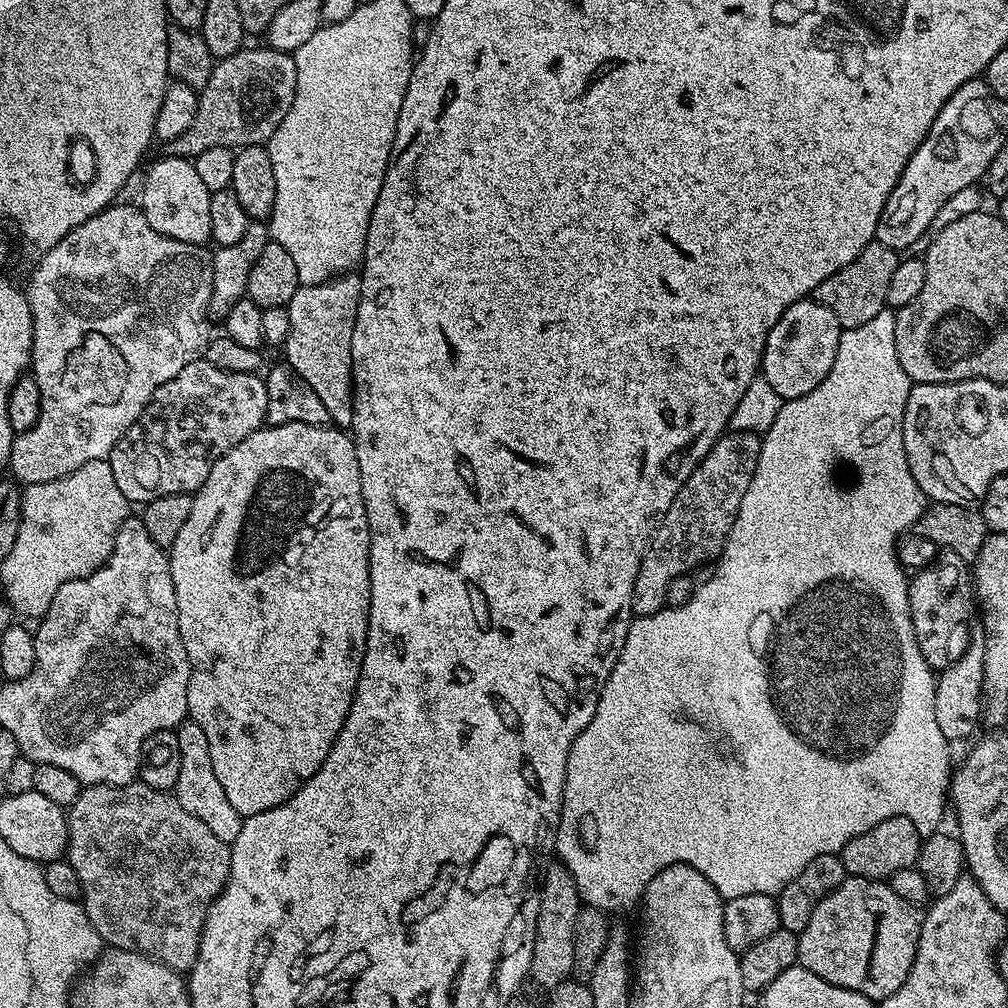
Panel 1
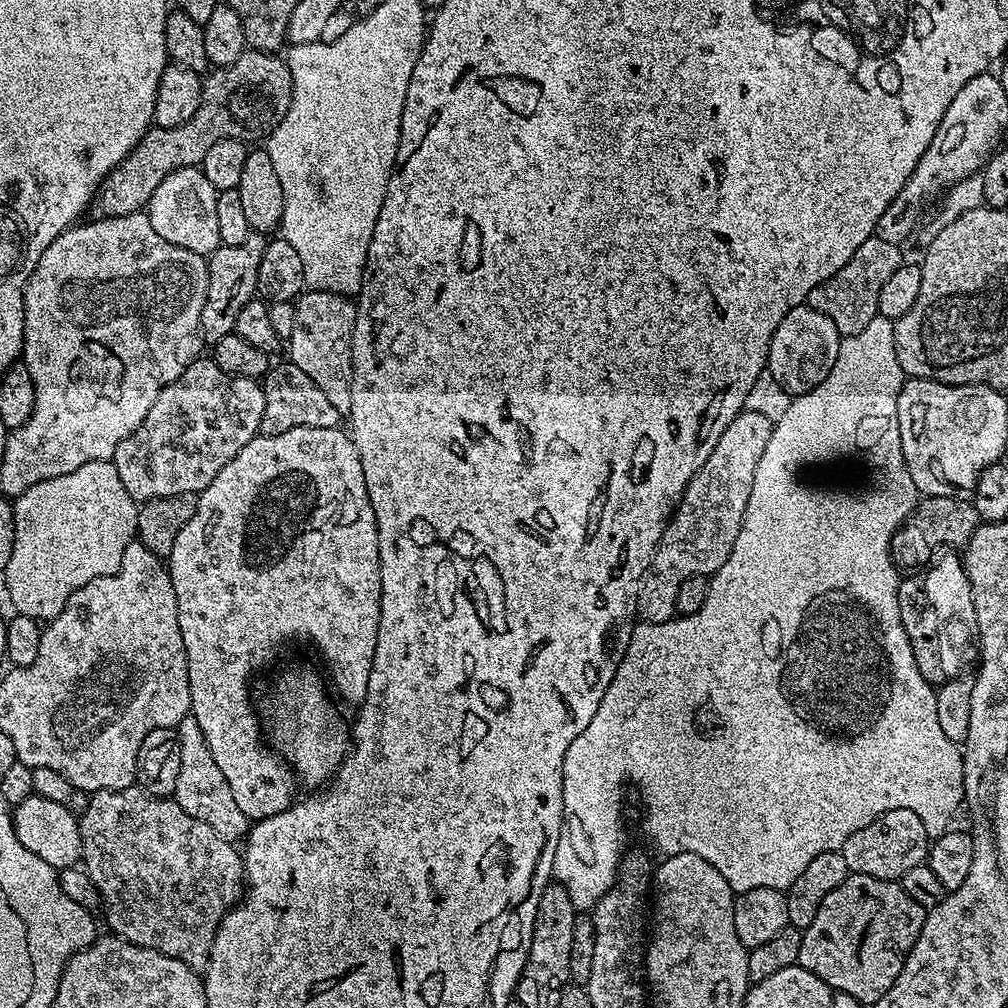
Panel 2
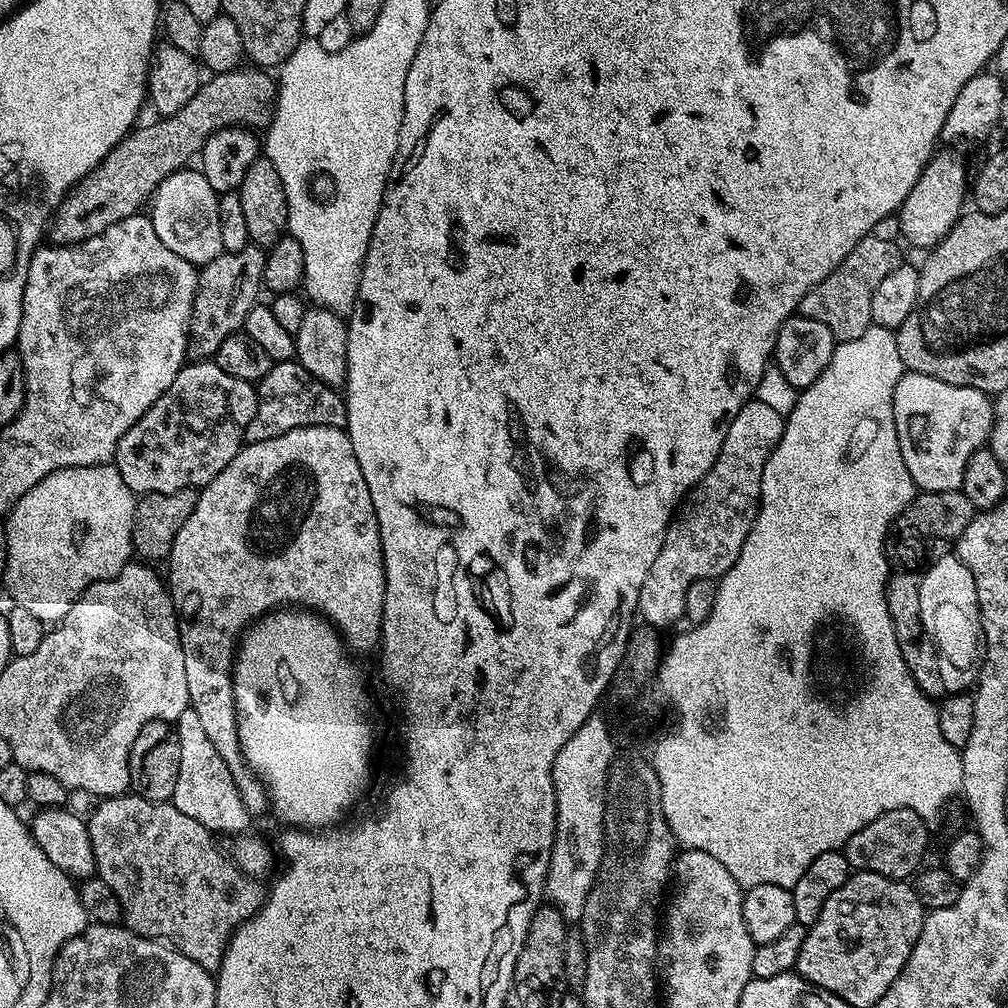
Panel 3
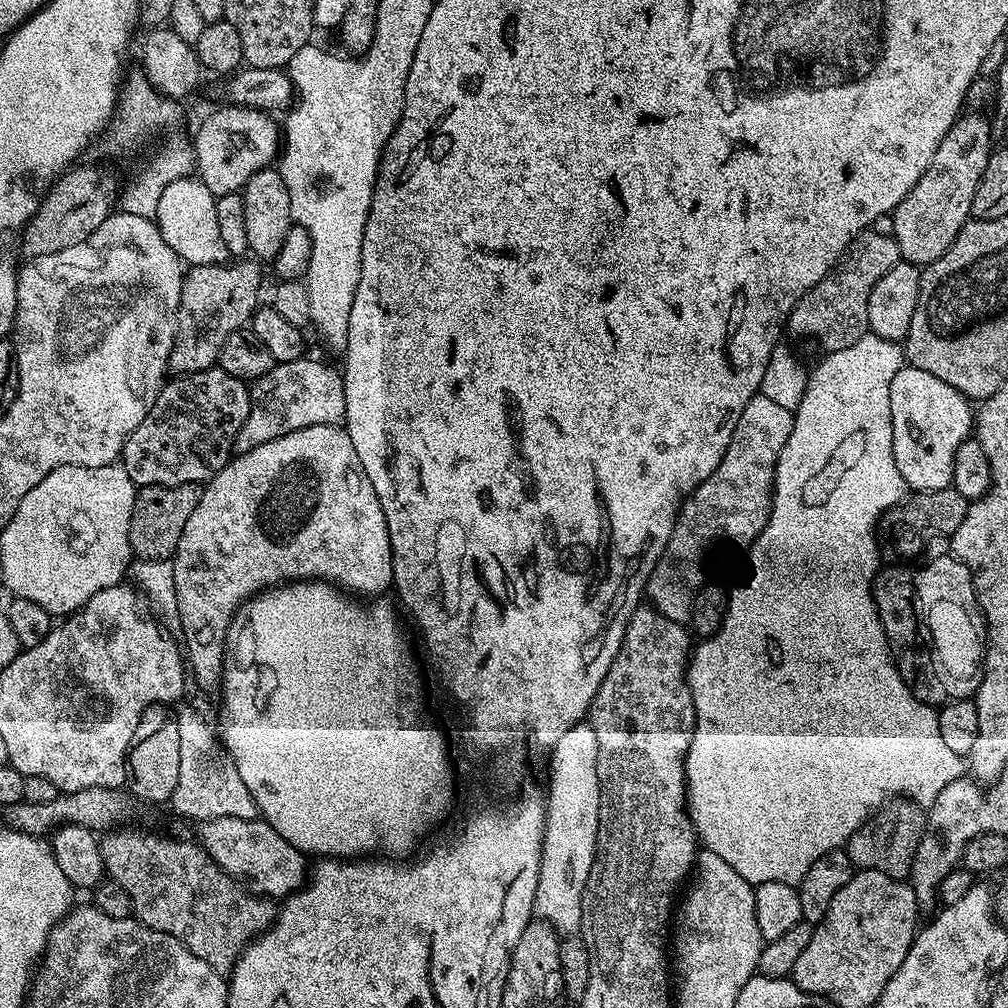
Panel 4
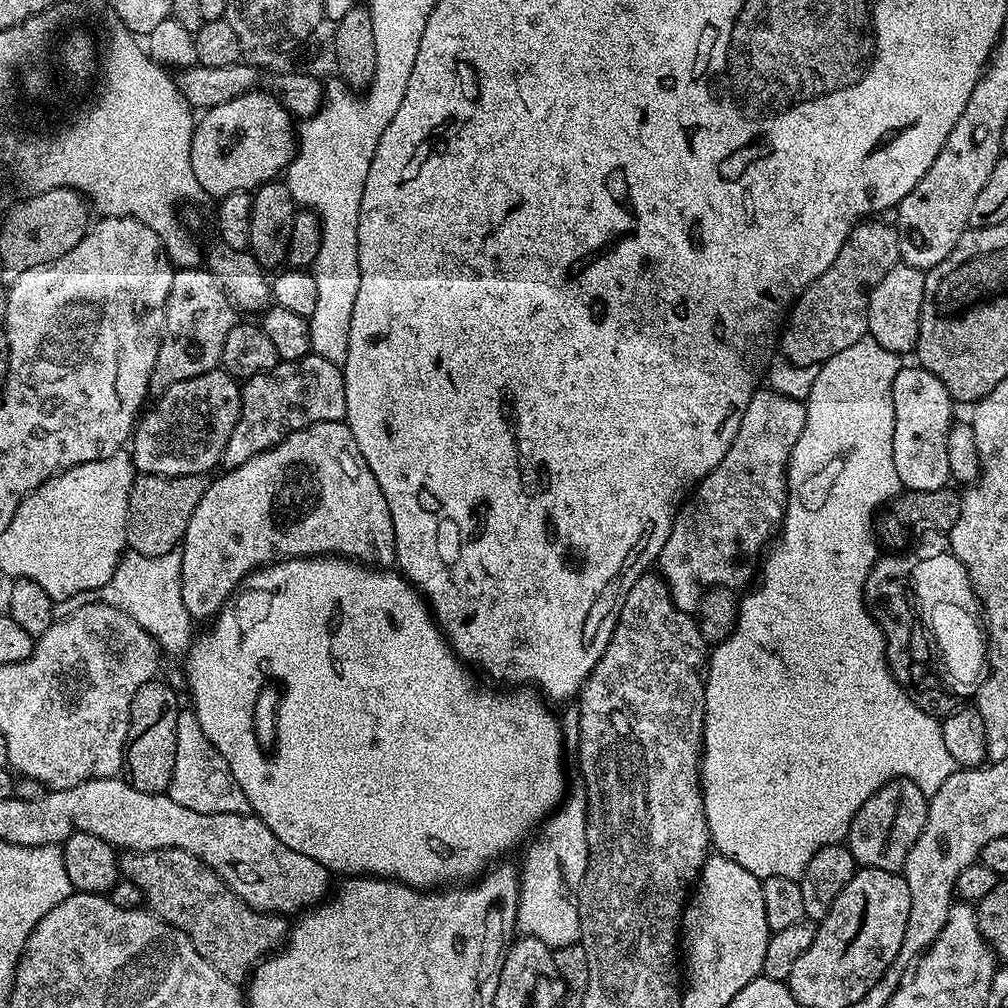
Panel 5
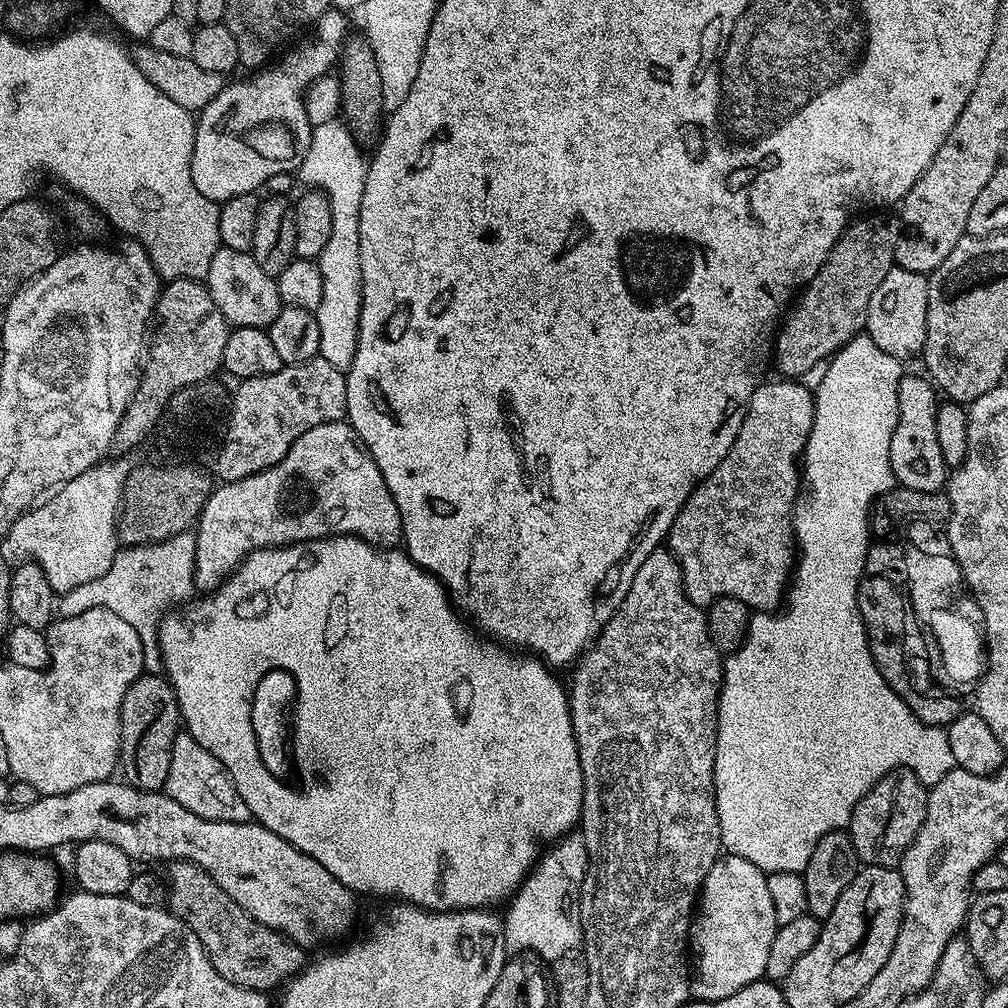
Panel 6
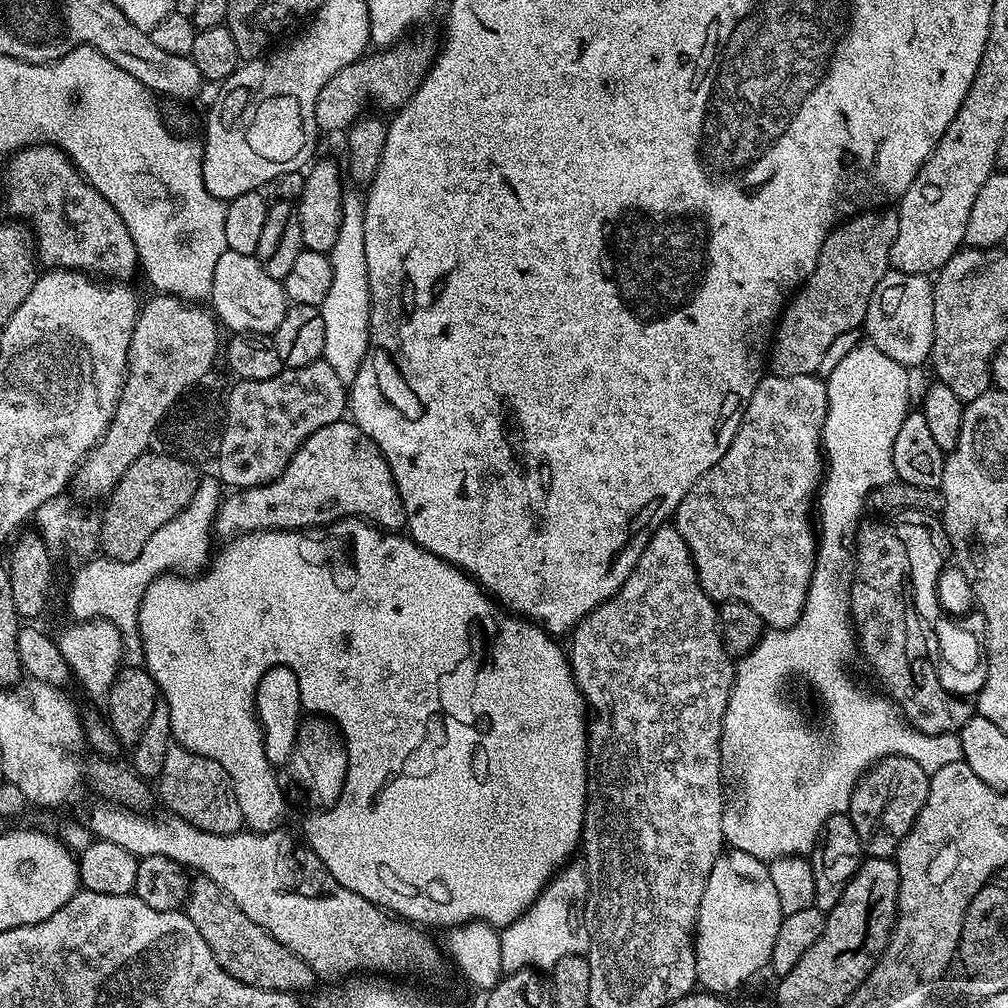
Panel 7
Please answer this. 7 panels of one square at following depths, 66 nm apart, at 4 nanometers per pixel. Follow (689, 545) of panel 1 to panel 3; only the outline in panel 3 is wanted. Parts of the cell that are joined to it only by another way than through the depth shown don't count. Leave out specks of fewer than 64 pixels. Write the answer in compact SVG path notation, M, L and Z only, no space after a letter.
M755 398L748 400L742 406L742 410L738 410L738 414L734 418L734 422L730 422L730 430L726 430L726 438L722 442L722 450L718 450L718 458L714 462L714 466L710 466L710 470L700 479L700 483L692 489L690 495L681 503L678 509L678 515L673 519L672 523L668 525L664 541L662 542L662 550L658 550L658 558L654 558L654 566L650 566L650 571L646 573L646 578L642 581L642 590L638 594L638 602L636 603L636 611L639 619L645 625L651 626L657 630L665 630L671 624L681 623L684 620L684 611L686 610L686 590L690 590L690 582L695 580L716 580L724 576L729 570L730 566L734 566L734 562L738 562L742 546L746 542L746 538L752 529L752 523L756 517L756 509L760 507L760 491L762 490L762 470L766 470L766 462L770 458L770 454L778 446L778 442L784 433L785 417L778 414L778 410L771 409L766 406L766 402L757 400Z

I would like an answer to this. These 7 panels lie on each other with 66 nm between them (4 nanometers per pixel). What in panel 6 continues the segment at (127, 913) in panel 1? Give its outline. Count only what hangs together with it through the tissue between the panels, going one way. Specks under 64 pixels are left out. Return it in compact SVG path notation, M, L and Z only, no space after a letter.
M173 860L167 865L168 876L166 875L166 907L169 912L178 917L183 924L188 924L190 930L202 942L214 970L222 974L222 978L234 981L238 986L249 988L255 992L271 993L271 988L279 989L281 985L292 979L306 963L304 957L305 949L301 945L292 943L283 932L275 932L272 928L267 928L262 922L250 918L202 866L198 866L189 860Z

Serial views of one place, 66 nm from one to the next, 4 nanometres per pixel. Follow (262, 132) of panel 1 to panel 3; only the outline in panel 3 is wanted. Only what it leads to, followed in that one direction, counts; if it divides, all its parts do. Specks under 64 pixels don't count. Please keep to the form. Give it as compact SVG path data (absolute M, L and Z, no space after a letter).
M241 66L232 72L217 72L211 78L205 79L203 86L194 94L194 98L178 110L178 114L153 119L153 124L141 123L132 129L106 156L86 178L68 193L55 216L50 221L50 240L53 245L79 244L114 226L114 222L122 222L122 218L130 218L141 211L140 208L151 201L156 187L162 183L170 174L187 168L193 163L192 159L199 157L204 150L204 144L215 132L223 128L247 128L249 130L264 130L272 123L276 110L276 97L278 95L278 84L272 80L267 71L256 66Z

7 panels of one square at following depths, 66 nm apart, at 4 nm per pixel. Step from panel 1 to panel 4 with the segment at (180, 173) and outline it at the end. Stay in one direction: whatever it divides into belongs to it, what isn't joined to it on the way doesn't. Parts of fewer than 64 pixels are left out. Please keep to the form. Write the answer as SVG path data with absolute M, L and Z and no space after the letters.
M184 176L181 180L170 182L170 186L162 190L154 219L162 238L166 238L166 246L174 249L185 265L223 264L229 259L226 246L222 246L215 209L216 197L199 178Z

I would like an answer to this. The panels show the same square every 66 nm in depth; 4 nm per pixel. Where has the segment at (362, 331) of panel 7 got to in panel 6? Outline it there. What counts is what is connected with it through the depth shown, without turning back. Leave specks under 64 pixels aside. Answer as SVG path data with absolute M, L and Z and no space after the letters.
M337 118L330 122L315 125L312 130L312 141L306 150L306 158L298 169L300 180L312 190L319 190L328 197L332 225L330 238L326 247L318 258L322 270L322 302L316 307L315 314L318 318L318 338L320 339L320 354L330 362L330 366L338 366L346 370L354 362L354 354L358 346L358 318L362 310L362 270L360 269L360 255L358 254L358 214L362 206L362 190L366 186L368 166L366 156L360 153L361 145L353 136L351 129L343 119Z

